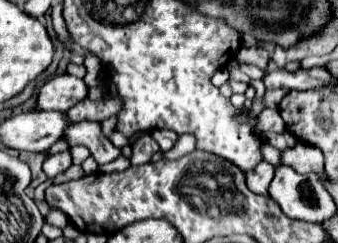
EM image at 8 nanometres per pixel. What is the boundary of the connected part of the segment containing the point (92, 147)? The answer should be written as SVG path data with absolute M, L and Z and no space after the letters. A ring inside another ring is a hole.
M81 121L71 125L67 135L63 135L61 139L67 141L69 147L75 147L75 145L87 147L91 151L91 157L99 165L105 165L121 155L121 151L103 135L101 123L95 123L95 121Z

